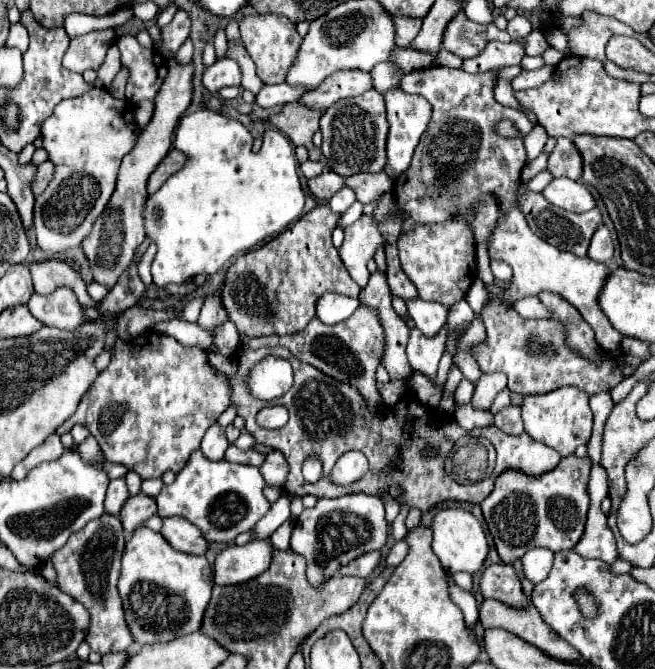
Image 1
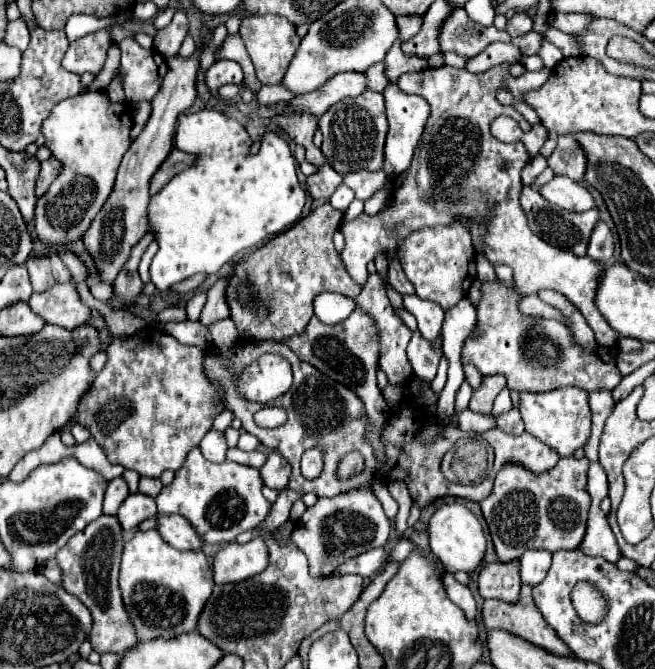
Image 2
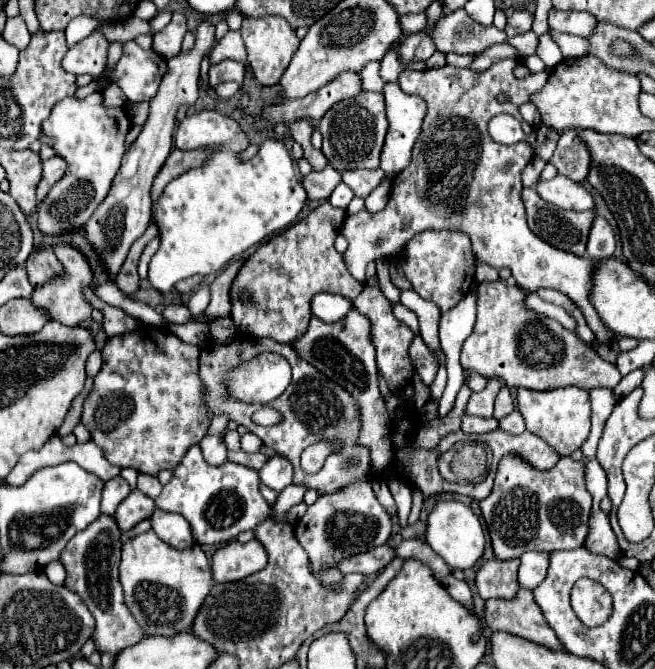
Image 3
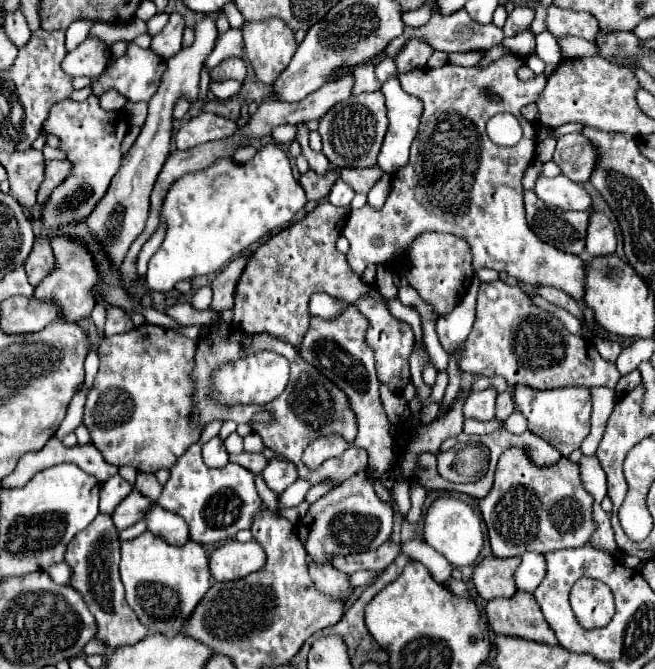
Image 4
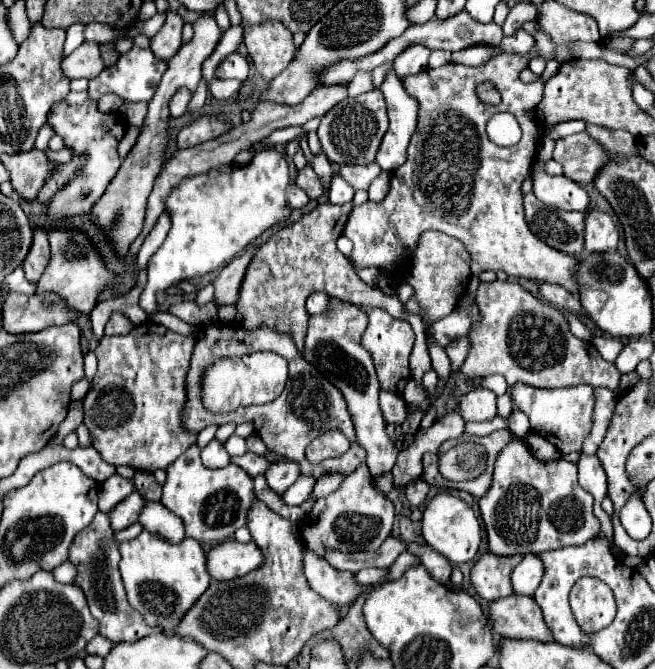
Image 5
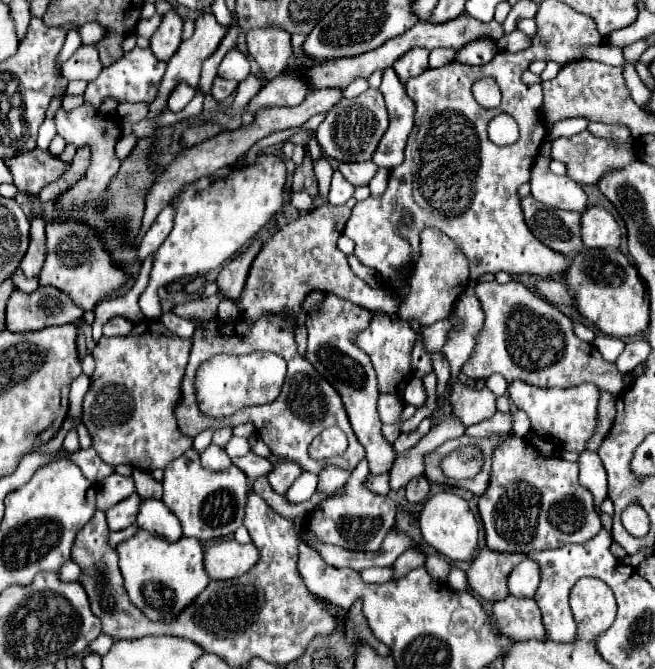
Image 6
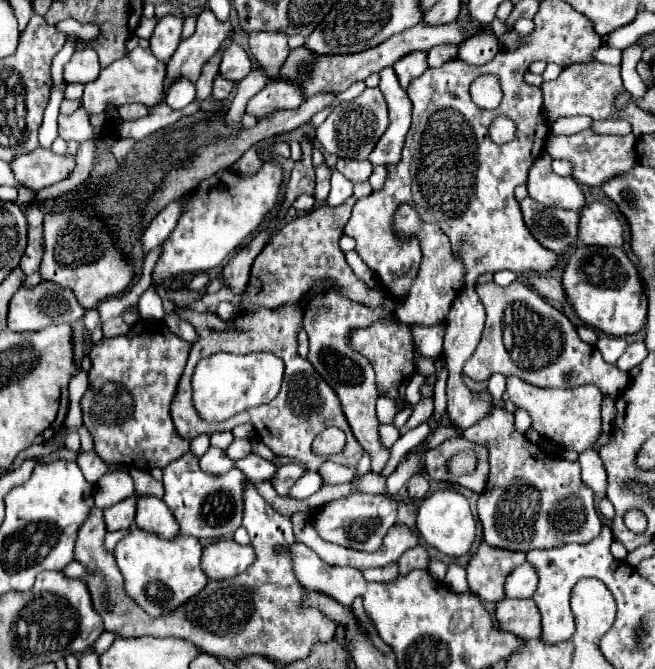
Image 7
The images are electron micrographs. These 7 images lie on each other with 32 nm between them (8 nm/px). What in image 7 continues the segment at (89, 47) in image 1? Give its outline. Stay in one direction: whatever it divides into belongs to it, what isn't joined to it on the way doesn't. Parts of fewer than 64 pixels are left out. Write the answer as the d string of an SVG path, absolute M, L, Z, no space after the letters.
M92 48L76 50L70 62L64 66L64 80L68 84L70 82L88 84L96 80L98 74L100 74L100 62L98 62L98 54Z

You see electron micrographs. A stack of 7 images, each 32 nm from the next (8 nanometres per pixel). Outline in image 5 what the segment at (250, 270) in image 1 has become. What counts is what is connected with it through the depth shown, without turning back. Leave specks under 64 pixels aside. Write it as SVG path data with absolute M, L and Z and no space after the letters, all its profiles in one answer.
M324 202L318 204L302 220L292 222L282 230L278 230L276 234L272 234L272 238L258 248L256 256L248 264L236 300L236 324L240 324L246 330L256 330L262 326L272 328L272 322L276 322L276 332L288 334L296 344L296 348L302 350L308 318L310 318L310 314L306 312L306 298L318 290L332 290L338 300L356 306L360 304L380 306L388 310L390 316L398 320L406 320L412 326L416 334L416 342L410 356L410 372L412 378L418 384L422 384L422 374L430 370L430 356L428 356L426 332L420 314L408 312L404 304L398 300L398 296L386 296L382 294L380 288L372 288L366 282L362 282L352 270L348 258L336 248L336 240L344 230L350 210L352 210L352 202L344 206L334 206L330 202Z

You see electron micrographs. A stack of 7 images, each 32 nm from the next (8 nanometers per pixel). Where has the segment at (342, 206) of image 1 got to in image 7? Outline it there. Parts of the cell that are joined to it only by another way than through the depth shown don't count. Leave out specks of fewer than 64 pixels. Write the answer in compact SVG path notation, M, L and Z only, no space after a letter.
M334 172L332 174L332 188L330 188L326 204L340 206L340 204L344 204L352 196L352 192L354 192L354 184L350 180L346 180L340 172Z

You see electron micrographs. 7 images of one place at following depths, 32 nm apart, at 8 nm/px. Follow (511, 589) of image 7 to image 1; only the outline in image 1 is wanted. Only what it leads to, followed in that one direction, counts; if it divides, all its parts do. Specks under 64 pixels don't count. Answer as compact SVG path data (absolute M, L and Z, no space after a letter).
M532 548L524 554L524 574L534 584L546 580L552 564L554 564L554 552L548 548Z

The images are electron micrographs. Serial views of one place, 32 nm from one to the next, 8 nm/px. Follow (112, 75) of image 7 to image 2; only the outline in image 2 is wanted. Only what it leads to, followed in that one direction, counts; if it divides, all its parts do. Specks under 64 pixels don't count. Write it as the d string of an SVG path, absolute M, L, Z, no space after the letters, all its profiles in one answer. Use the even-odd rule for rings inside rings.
M124 38L118 42L122 60L120 72L124 74L124 92L126 100L136 104L142 100L152 100L162 84L166 60L160 56L156 58L154 50L142 48L134 38ZM162 68L162 76L160 70Z

